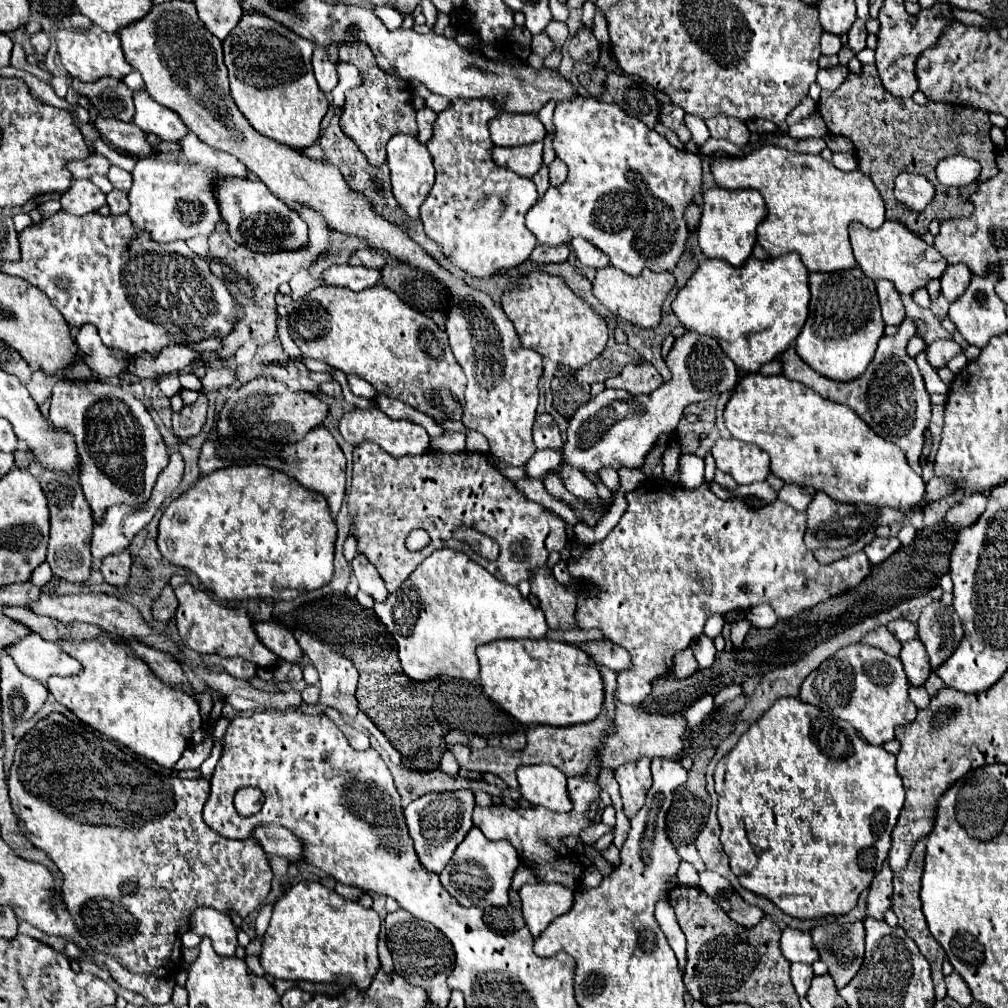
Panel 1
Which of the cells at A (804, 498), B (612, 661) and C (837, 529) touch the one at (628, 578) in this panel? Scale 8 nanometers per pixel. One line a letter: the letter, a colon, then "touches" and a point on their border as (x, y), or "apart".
A: touches (790, 505)
B: touches (624, 649)
C: touches (804, 533)

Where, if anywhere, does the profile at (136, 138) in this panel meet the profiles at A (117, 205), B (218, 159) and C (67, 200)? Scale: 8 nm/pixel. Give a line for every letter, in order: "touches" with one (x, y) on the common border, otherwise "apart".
A: apart
B: touches (147, 155)
C: apart

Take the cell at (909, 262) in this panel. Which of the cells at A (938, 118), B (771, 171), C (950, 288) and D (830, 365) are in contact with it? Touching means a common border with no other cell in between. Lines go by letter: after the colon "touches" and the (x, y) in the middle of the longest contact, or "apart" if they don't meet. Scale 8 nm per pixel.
A: touches (904, 226)
B: touches (849, 237)
C: touches (943, 270)
D: touches (865, 274)

